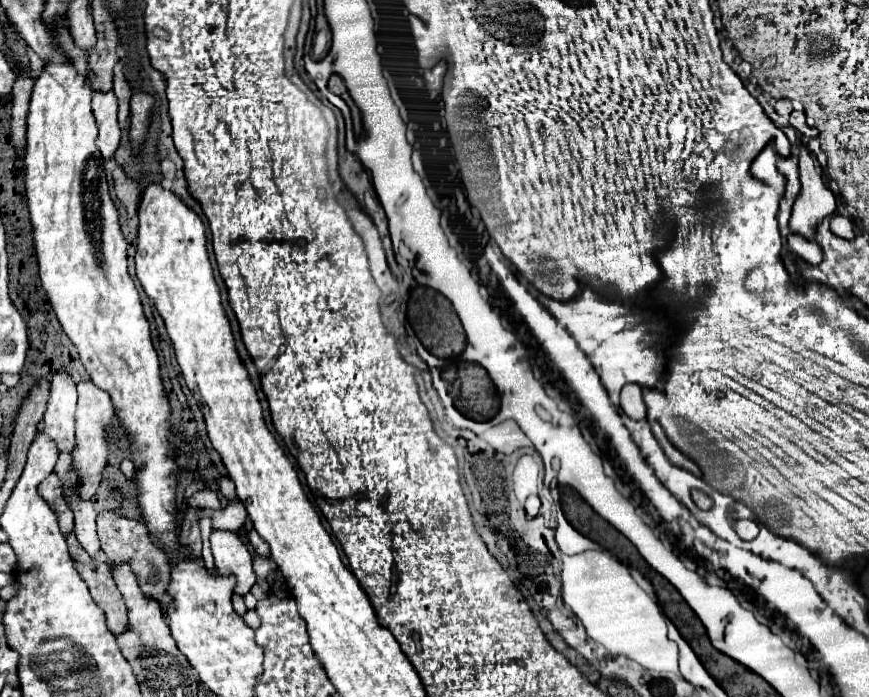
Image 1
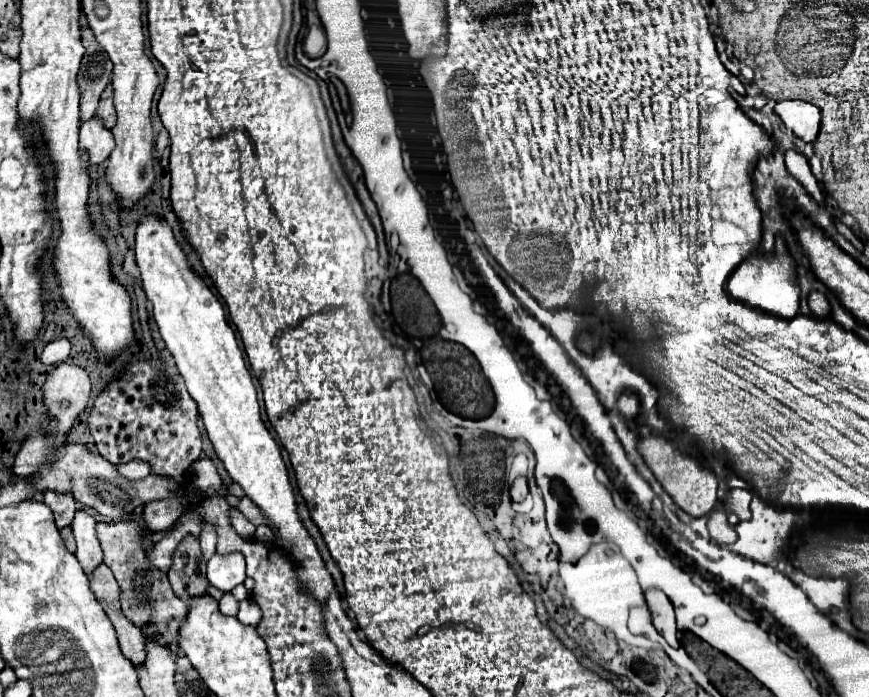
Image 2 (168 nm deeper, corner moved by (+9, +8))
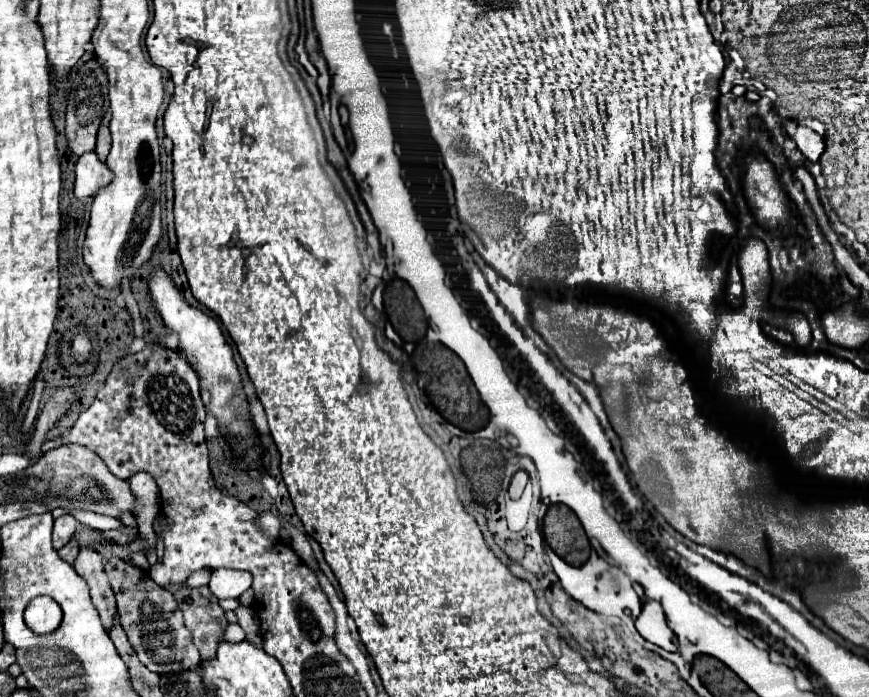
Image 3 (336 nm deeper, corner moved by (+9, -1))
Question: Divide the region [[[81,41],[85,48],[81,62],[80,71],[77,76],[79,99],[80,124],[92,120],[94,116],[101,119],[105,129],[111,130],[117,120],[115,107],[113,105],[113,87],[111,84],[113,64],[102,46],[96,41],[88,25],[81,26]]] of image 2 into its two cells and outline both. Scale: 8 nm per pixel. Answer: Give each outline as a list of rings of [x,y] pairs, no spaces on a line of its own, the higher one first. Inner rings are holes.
[[[88,25],[81,26],[81,41],[85,52],[77,76],[80,124],[96,116],[102,93],[111,84],[113,69],[112,61]]]
[[[112,84],[107,85],[100,98],[99,107],[96,116],[101,119],[101,124],[105,129],[111,130],[117,120],[115,107],[113,105],[113,87]]]

